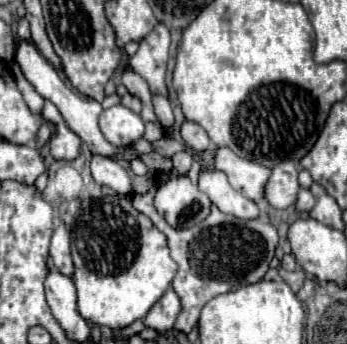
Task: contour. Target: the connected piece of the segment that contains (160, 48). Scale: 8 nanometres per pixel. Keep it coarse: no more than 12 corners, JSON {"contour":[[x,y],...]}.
{"contour":[[157,24],[139,42],[131,70],[167,96],[169,30]]}

